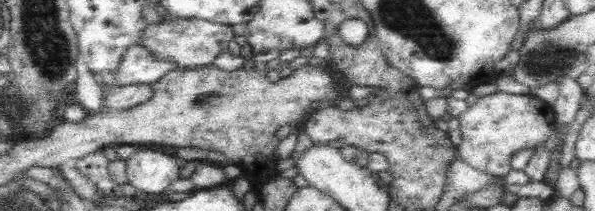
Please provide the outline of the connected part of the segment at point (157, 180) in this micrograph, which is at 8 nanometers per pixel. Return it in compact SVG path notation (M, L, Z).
M138 148L129 158L125 160L128 183L137 190L137 194L160 193L171 186L173 180L179 177L179 158L175 154L167 154L163 150L153 150L153 148Z

